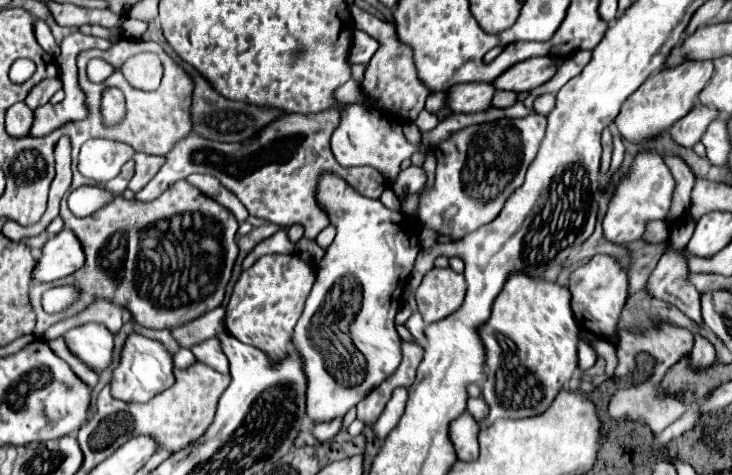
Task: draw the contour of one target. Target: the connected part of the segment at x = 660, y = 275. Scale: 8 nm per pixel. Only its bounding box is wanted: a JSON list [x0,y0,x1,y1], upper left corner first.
[647,252,703,326]

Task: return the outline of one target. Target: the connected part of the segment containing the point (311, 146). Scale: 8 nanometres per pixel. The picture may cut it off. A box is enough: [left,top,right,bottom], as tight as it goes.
[135,106,387,240]

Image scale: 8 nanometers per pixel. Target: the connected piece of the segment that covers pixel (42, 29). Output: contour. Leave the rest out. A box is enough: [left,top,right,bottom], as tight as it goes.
[33,20,59,56]

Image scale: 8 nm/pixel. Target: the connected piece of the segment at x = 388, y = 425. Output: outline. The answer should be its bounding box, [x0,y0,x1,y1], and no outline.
[373,388,407,440]

